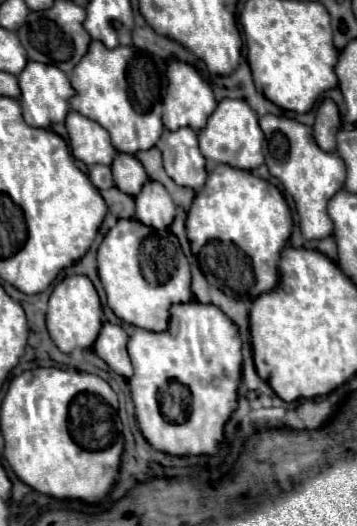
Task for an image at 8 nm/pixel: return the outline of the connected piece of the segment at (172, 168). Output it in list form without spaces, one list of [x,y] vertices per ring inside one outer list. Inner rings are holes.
[[[181,128],[169,132],[165,142],[161,144],[161,152],[165,170],[175,184],[193,188],[195,192],[203,188],[207,178],[205,158],[199,152],[197,134],[193,130]]]

